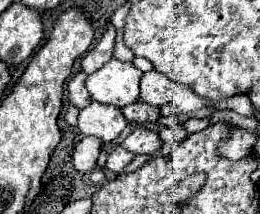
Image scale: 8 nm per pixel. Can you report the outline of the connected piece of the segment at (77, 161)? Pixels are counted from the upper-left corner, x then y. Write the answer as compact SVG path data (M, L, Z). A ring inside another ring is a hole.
M83 137L81 143L77 143L77 147L73 149L71 161L73 167L81 173L89 173L95 169L97 165L97 157L99 157L99 149L101 149L101 141L95 137Z

